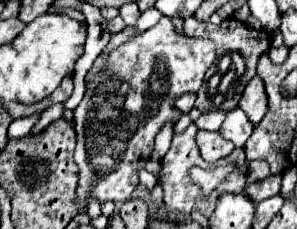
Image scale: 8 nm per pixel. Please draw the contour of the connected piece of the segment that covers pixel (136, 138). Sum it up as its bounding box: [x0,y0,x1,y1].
[73,17,215,209]

